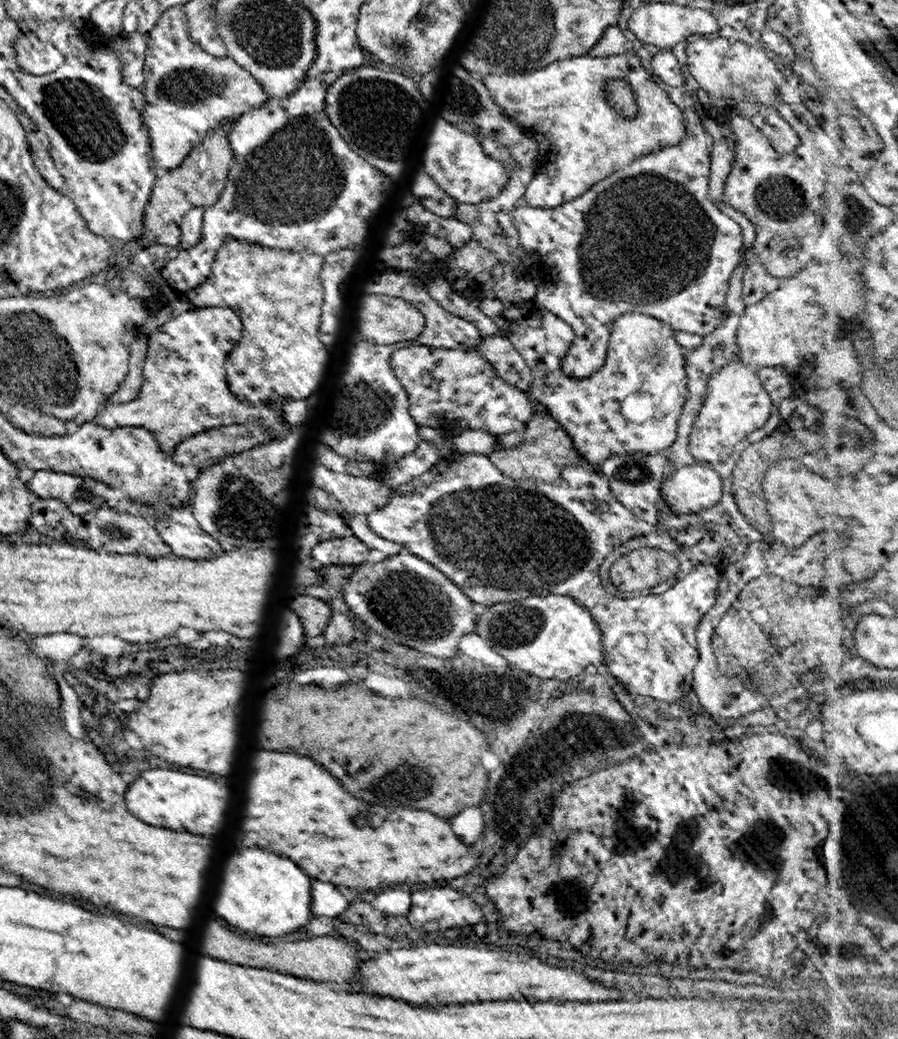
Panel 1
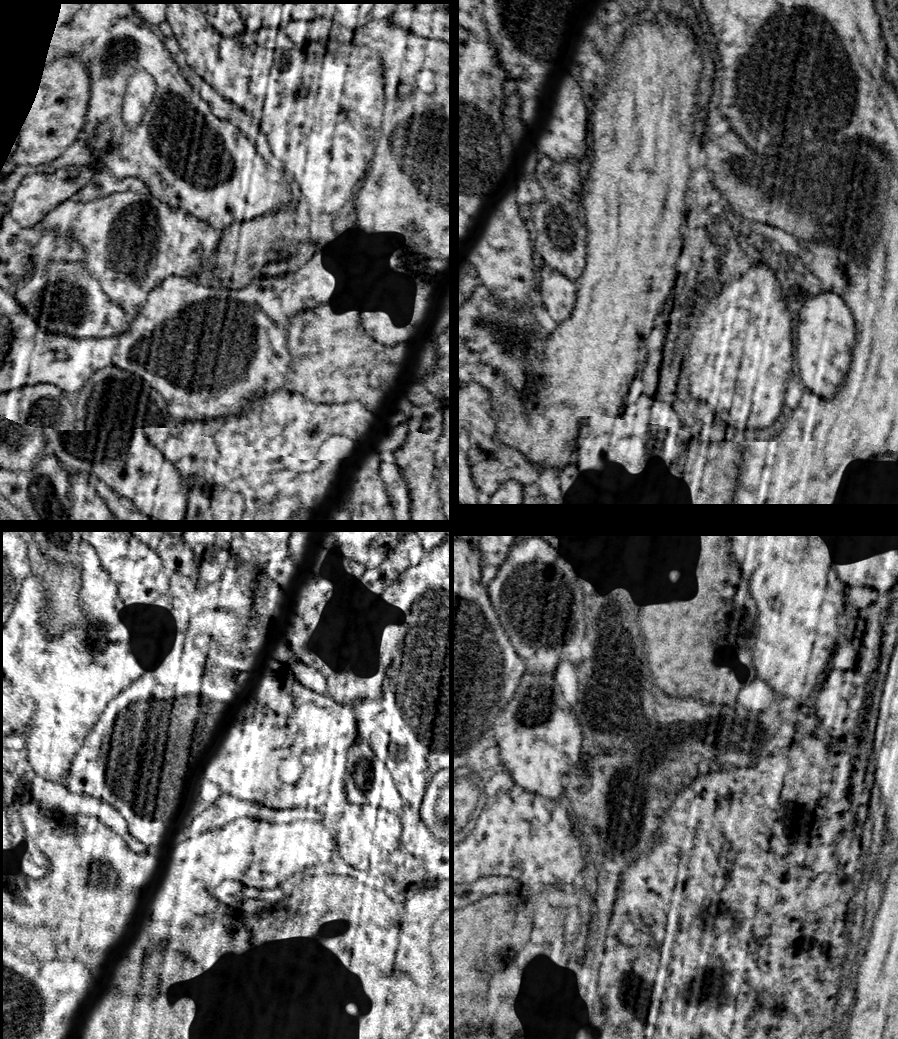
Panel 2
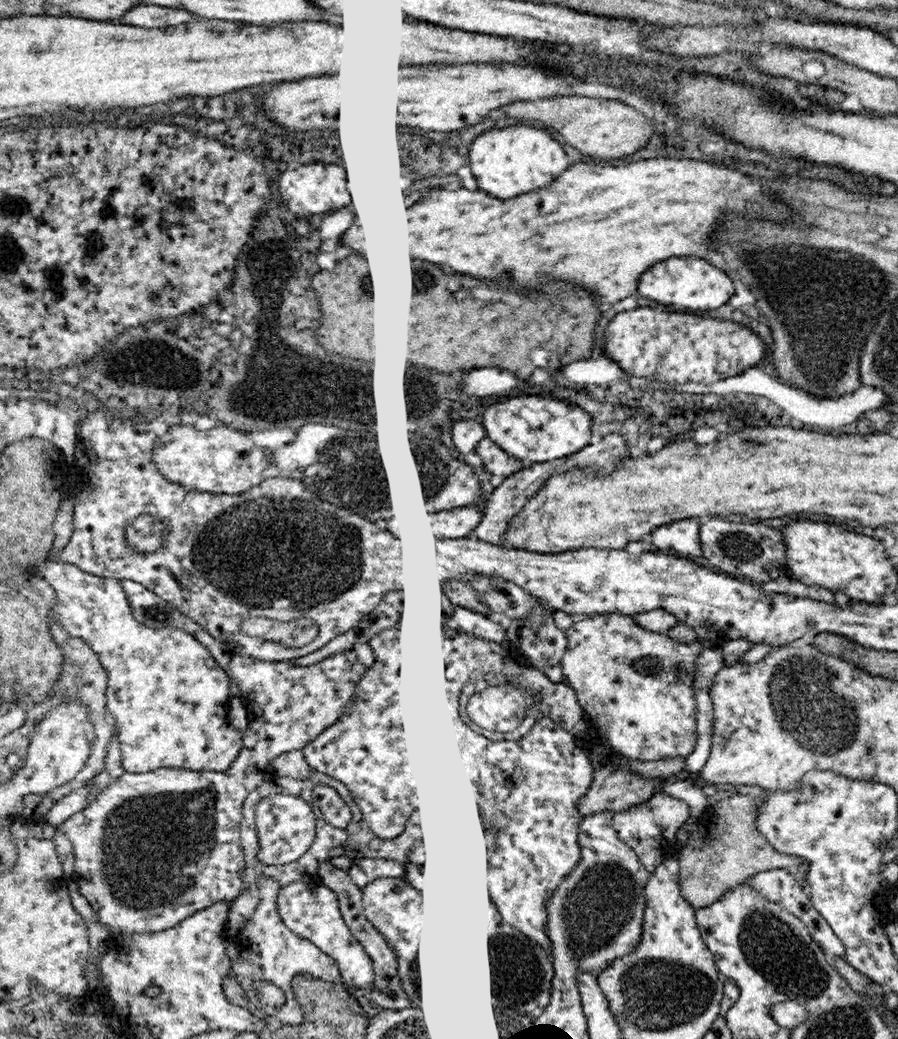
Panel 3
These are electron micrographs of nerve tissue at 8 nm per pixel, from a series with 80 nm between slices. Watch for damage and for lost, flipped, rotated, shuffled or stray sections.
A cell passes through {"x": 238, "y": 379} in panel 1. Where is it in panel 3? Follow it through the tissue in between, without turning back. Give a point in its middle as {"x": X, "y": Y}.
{"x": 612, "y": 789}

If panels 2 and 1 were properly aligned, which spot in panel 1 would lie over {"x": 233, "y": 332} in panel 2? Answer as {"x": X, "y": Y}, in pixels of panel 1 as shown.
{"x": 264, "y": 201}

